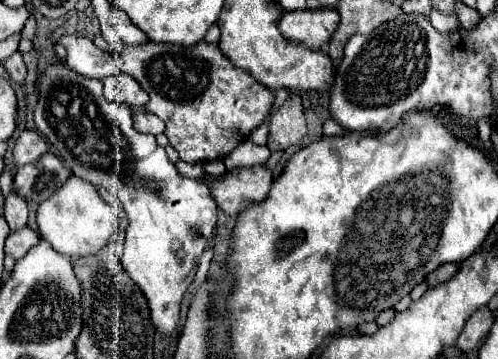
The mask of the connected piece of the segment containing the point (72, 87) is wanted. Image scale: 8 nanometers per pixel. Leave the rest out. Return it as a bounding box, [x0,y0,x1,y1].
[35,61,217,339]

